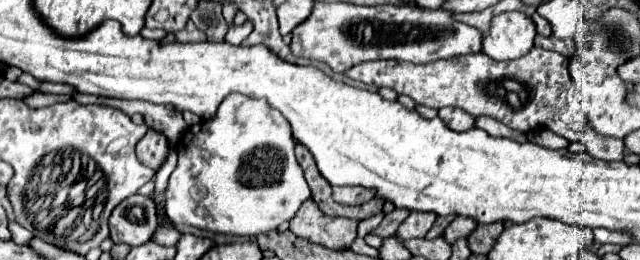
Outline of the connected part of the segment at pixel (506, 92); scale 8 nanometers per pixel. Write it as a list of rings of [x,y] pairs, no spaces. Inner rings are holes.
[[[532,48],[528,54],[516,60],[494,60],[484,52],[464,54],[448,60],[436,60],[428,64],[412,64],[398,60],[376,60],[360,62],[348,68],[344,74],[352,80],[364,82],[376,88],[392,88],[398,94],[410,96],[416,104],[428,108],[456,106],[466,110],[472,116],[492,116],[504,122],[508,128],[530,132],[538,128],[552,128],[556,134],[564,136],[570,142],[580,142],[586,146],[586,152],[594,158],[612,162],[624,158],[624,142],[608,138],[596,138],[596,132],[588,124],[566,124],[560,120],[562,108],[566,104],[566,92],[570,88],[568,74],[570,58],[550,52],[544,48]]]

